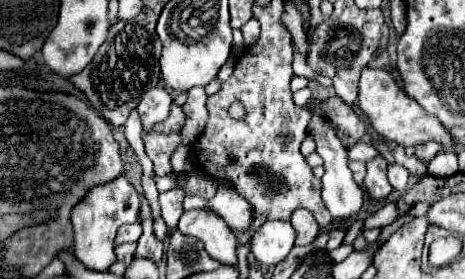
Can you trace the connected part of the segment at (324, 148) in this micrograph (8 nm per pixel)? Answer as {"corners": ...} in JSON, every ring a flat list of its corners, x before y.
{"corners":[[319,116,311,118,309,124,309,132,313,134,315,142,317,142,317,154,325,160,325,176,323,176,323,204,329,210,329,214,335,220,349,220,360,211,363,204,363,190,355,184,351,170,347,168,347,148,343,146,343,142,335,136,335,132,331,132,331,124,323,124,323,120,319,120]]}

